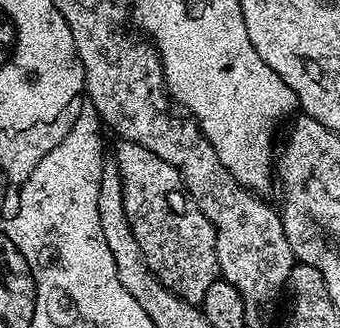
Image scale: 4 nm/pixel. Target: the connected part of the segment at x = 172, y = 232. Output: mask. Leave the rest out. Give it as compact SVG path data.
M121 140L116 149L114 160L122 179L122 199L126 203L126 219L130 223L130 231L134 231L134 239L138 239L138 247L144 256L144 262L154 276L166 286L170 292L176 293L183 301L199 306L202 295L210 283L220 277L220 268L216 258L216 232L214 227L202 215L202 211L184 190L180 172L170 163L158 159L154 151L146 151L146 147L138 147L138 143Z

